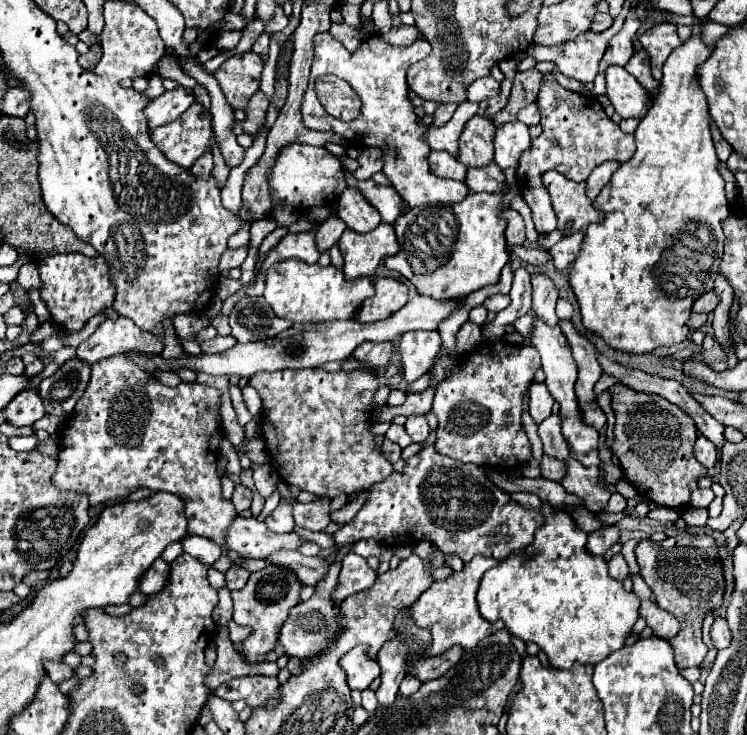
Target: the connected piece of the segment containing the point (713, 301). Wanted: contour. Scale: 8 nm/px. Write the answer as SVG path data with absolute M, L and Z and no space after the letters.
M707 291L705 295L701 295L695 303L693 303L693 311L695 313L711 313L717 307L719 299L715 295L715 291Z

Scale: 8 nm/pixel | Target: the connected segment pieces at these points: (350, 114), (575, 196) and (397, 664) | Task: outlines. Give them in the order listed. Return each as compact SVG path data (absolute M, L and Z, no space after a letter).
M326 75L315 83L315 93L327 113L337 119L351 121L359 115L359 97L349 83L334 75Z
M547 171L541 177L547 193L551 195L551 205L557 215L557 229L563 237L585 229L589 223L599 223L603 215L593 209L593 203L585 195L585 183L569 181L557 171Z
M391 639L387 641L379 655L379 665L381 665L381 687L377 689L377 707L389 707L399 691L399 683L403 681L403 641L401 639Z

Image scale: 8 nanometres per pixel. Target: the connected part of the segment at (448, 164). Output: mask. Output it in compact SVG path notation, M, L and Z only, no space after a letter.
M431 151L429 167L433 175L445 177L445 179L465 181L465 175L467 175L467 167L463 167L463 163L459 163L453 155L447 155L445 151Z

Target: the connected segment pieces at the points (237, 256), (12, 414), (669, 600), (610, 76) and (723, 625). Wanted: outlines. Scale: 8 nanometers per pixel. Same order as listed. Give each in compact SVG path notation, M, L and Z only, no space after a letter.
M249 245L239 247L239 249L227 249L227 251L221 255L221 263L219 263L221 277L227 277L231 269L241 267L241 263L243 263L245 257L247 257L247 251L249 251Z
M31 389L31 391L21 391L7 407L5 407L5 417L7 423L15 425L15 427L25 427L25 425L33 425L37 419L41 419L45 415L43 411L43 403L39 399L39 395Z
M679 533L661 543L643 539L635 547L635 557L641 577L653 591L655 603L681 623L677 639L669 641L675 649L677 667L701 667L707 655L707 645L701 641L701 623L707 611L715 611L721 605L725 591L725 579L715 541L711 537L697 537L691 533Z
M619 65L607 67L605 87L607 87L605 95L609 97L611 105L623 119L627 117L641 119L651 107L651 97L647 95L647 91L643 91L639 81L625 71L625 67Z
M715 617L715 623L711 627L711 641L715 649L725 649L731 643L731 631L727 627L727 621L723 617Z

